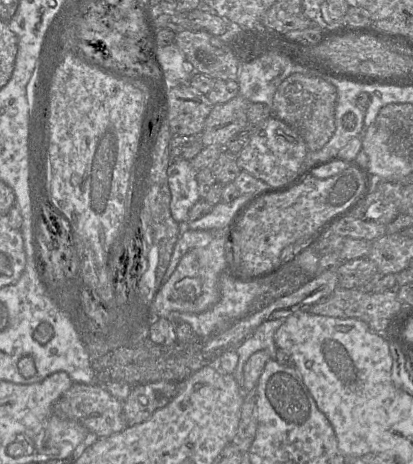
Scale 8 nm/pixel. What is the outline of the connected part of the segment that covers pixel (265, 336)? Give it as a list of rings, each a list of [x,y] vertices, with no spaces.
[[[274,319],[262,323],[256,330],[237,346],[238,363],[232,374],[242,389],[244,382],[244,365],[252,354],[260,350],[273,350],[274,358],[274,334],[283,324],[285,319]]]

